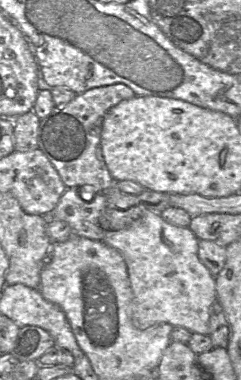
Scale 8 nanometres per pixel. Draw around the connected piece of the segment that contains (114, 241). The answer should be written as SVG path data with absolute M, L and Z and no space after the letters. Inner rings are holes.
M115 185L101 193L105 193L110 207L119 210L133 206L141 208L139 219L128 228L107 231L103 240L122 254L127 265L133 293L133 325L147 329L155 324L168 323L209 336L210 309L217 301L216 281L198 257L198 237L189 227L170 224L159 213L138 205L137 195L127 194Z

